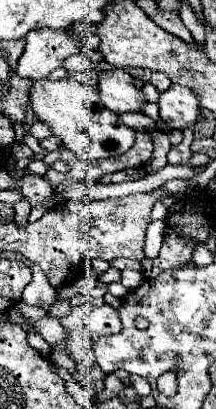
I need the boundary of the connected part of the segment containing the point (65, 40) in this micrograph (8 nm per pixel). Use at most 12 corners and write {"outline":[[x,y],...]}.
{"outline":[[62,30],[28,32],[16,74],[48,78],[80,52]]}

